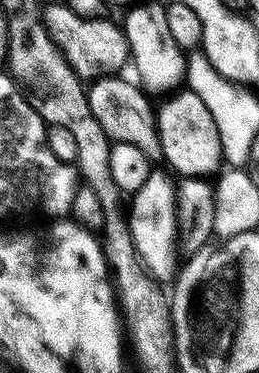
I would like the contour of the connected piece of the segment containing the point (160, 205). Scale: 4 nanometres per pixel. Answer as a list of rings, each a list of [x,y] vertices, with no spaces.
[[[150,172],[147,183],[132,194],[133,206],[128,206],[127,220],[134,251],[146,273],[158,283],[172,282],[179,272],[179,228],[177,223],[177,191],[168,172]]]

